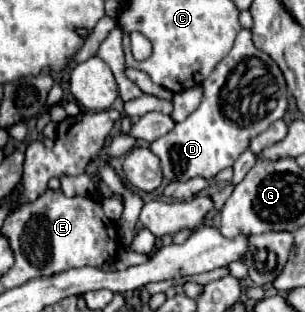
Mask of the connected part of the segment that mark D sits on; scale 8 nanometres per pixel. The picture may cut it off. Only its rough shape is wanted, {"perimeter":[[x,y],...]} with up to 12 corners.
{"perimeter":[[251,30],[201,106],[151,142],[167,180],[207,180],[287,110]]}

